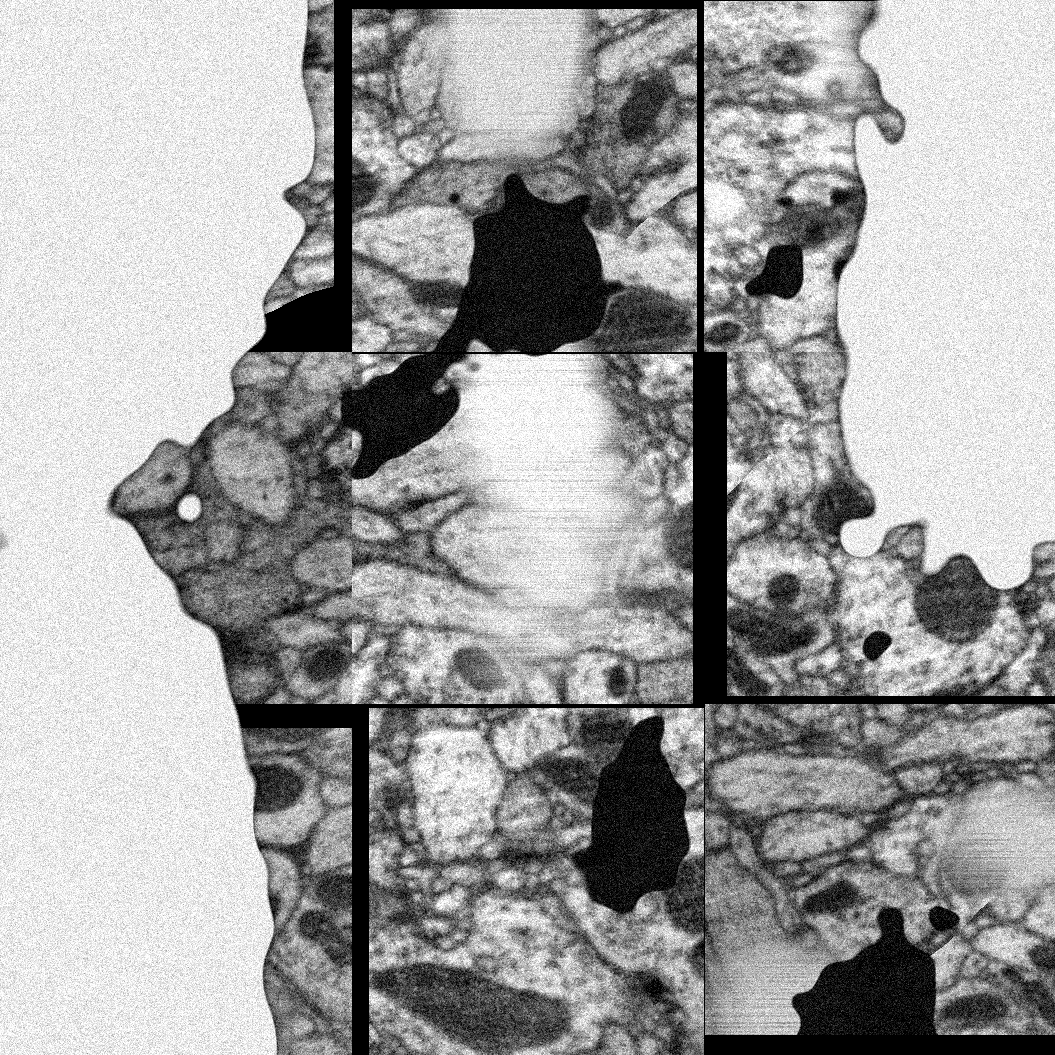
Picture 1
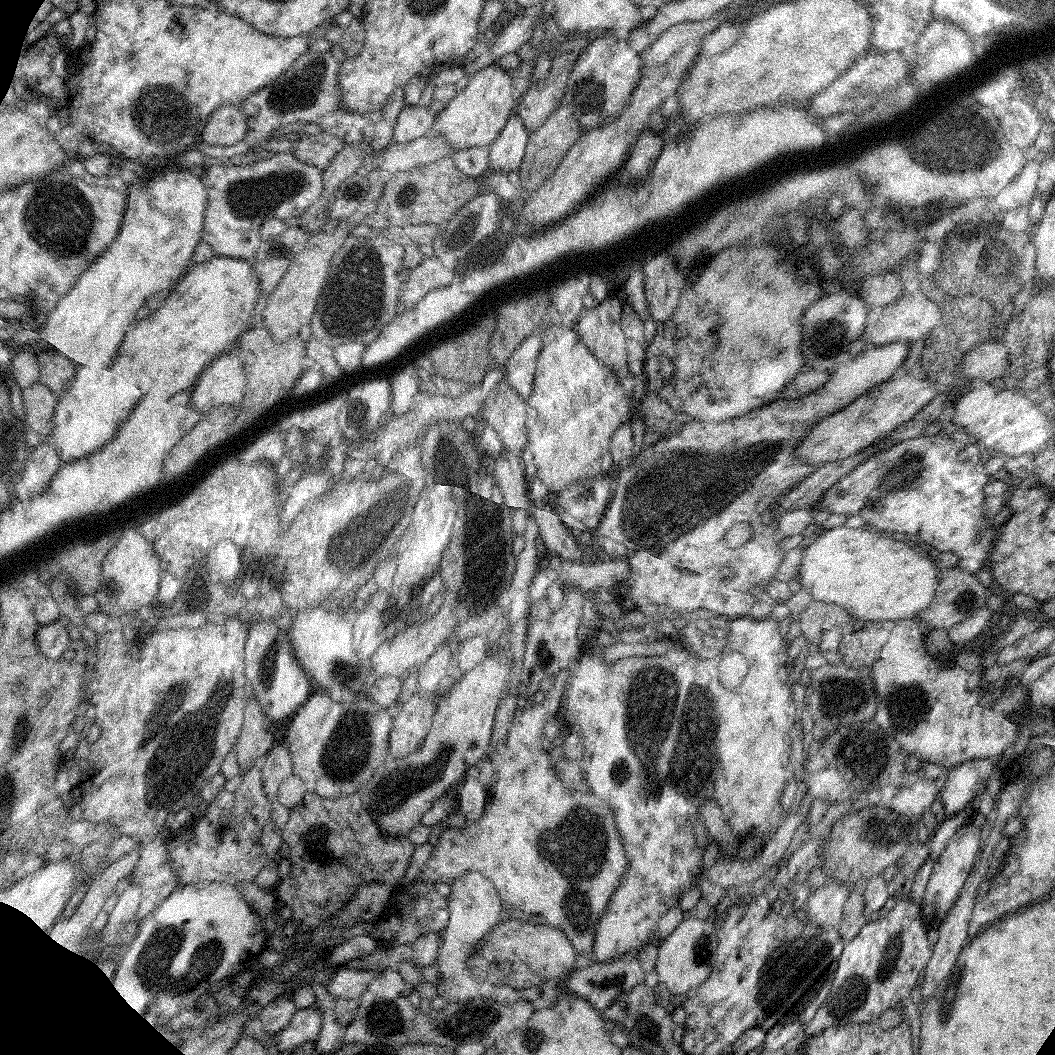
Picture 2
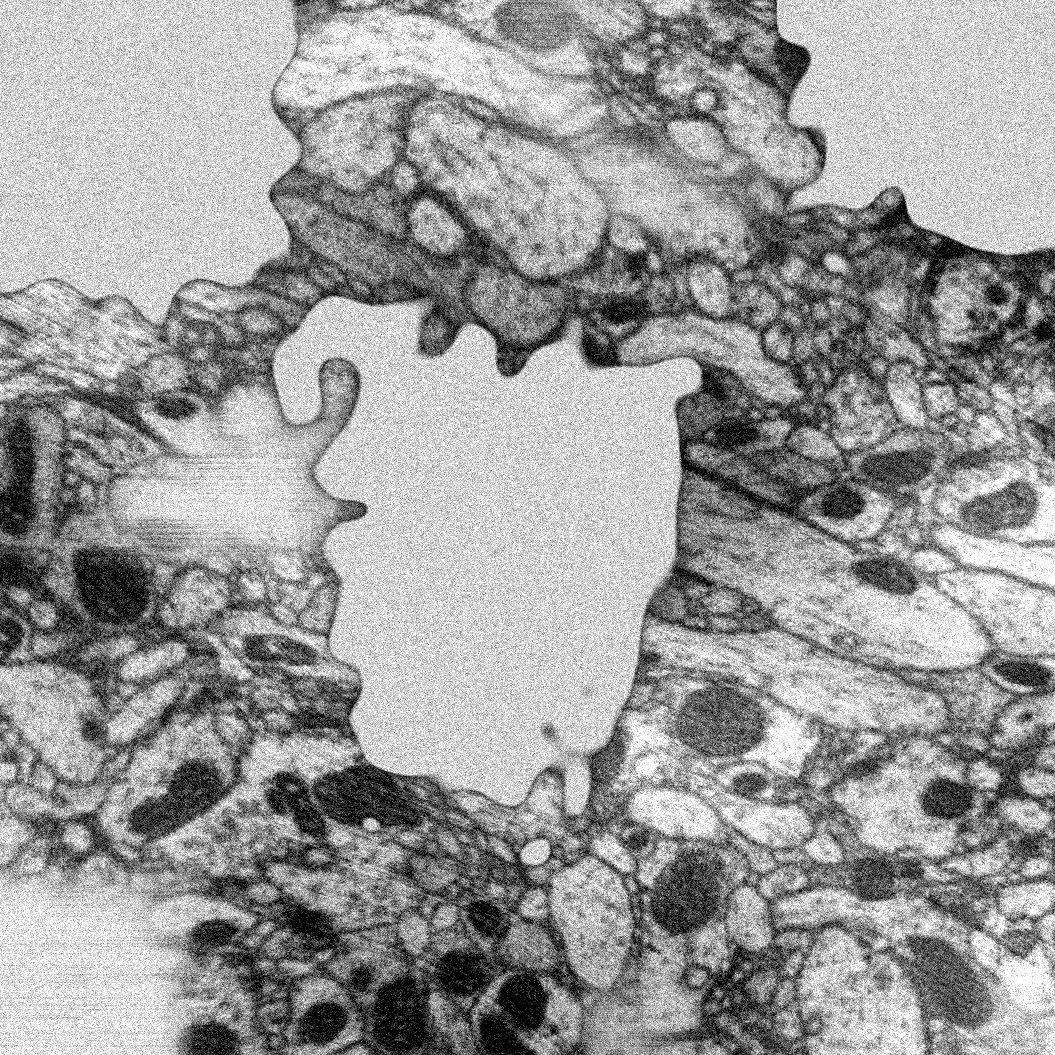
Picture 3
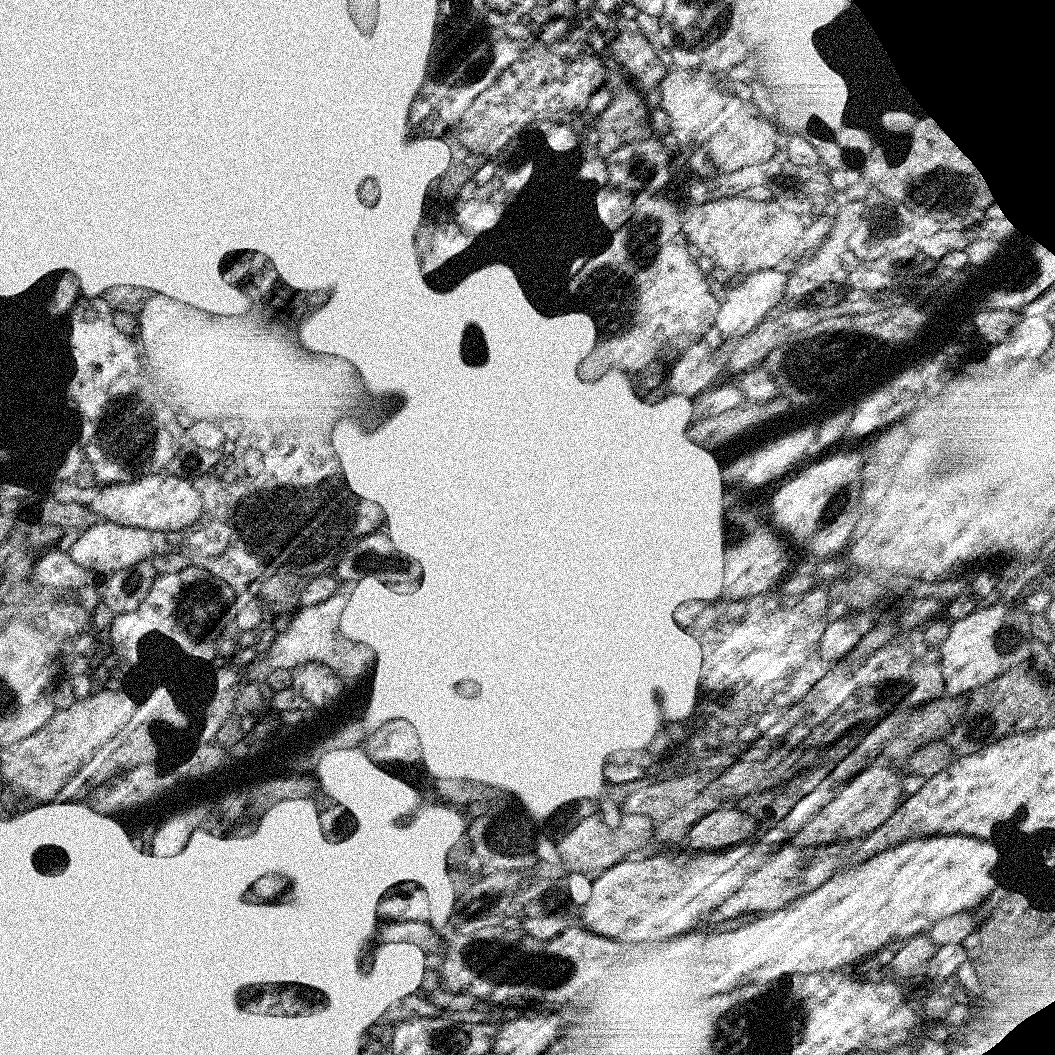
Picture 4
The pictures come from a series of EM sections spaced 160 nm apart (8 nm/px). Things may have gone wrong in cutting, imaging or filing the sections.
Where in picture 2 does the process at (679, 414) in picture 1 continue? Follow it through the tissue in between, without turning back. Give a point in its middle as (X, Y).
(662, 286)

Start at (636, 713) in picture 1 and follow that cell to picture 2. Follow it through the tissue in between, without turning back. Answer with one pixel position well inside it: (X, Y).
(832, 784)

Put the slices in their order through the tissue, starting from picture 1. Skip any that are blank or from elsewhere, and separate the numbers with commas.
1, 2, 4, 3

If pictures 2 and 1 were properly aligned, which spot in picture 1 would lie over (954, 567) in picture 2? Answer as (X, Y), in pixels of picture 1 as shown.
(410, 748)

